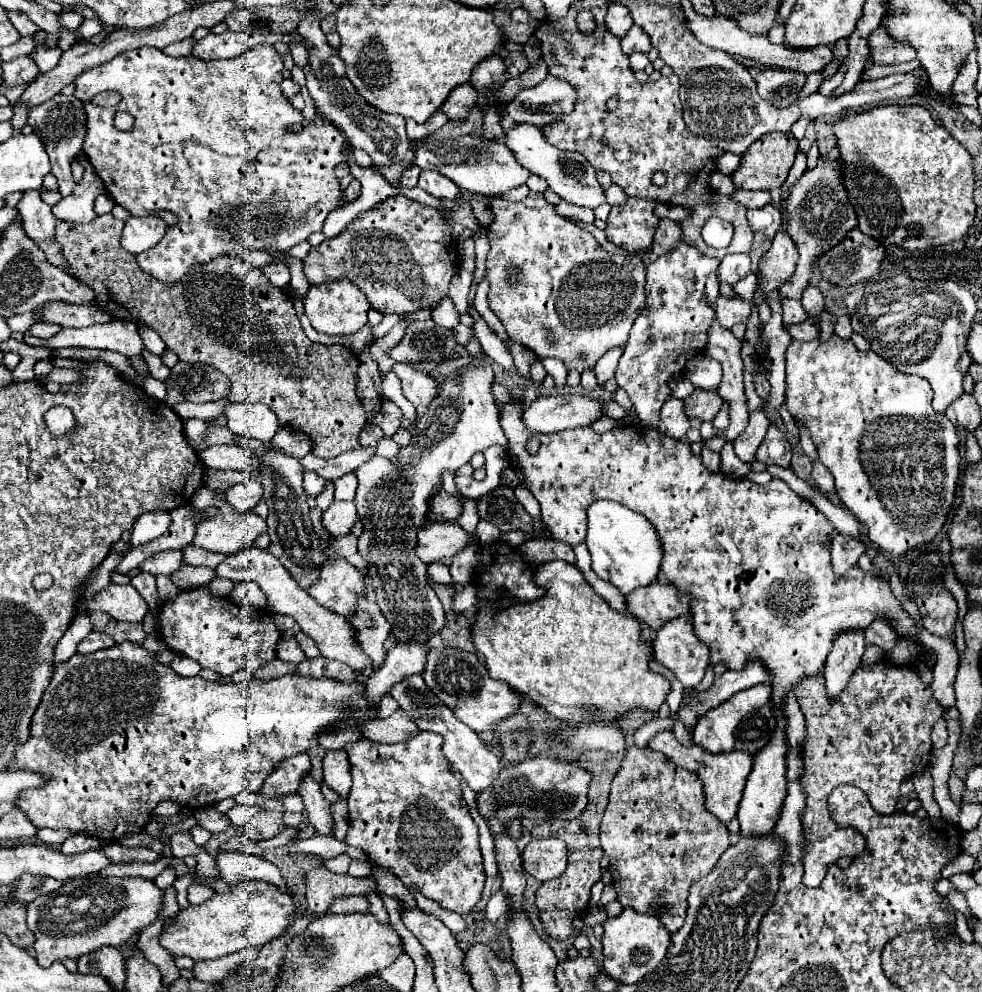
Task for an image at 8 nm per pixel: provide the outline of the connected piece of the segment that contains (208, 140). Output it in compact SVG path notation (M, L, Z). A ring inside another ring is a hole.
M257 45L247 49L245 53L233 57L233 59L225 59L225 61L203 61L197 57L169 57L163 51L155 49L155 47L139 47L139 49L131 49L131 51L123 51L117 57L113 57L111 61L105 61L97 67L91 67L89 71L83 71L73 83L75 83L75 97L81 99L83 107L85 107L85 115L87 115L87 135L85 135L85 143L83 143L83 151L87 153L91 165L95 167L95 171L99 173L99 177L105 183L107 193L115 199L115 203L123 205L133 217L147 217L147 215L157 215L159 211L171 211L177 217L177 223L171 227L167 227L165 237L149 251L137 255L137 263L139 267L149 273L151 277L155 277L161 283L179 283L183 279L185 273L189 273L193 267L199 265L207 265L217 257L223 255L245 255L249 251L257 251L257 247L261 247L261 251L279 251L279 253L287 253L291 247L295 247L301 241L307 241L307 237L315 231L321 231L323 221L327 219L327 215L331 211L335 211L337 207L343 205L343 191L339 185L339 179L335 177L335 167L337 163L345 161L345 153L343 153L343 145L345 145L345 137L343 133L329 121L323 121L319 117L315 117L313 123L307 123L301 115L301 111L293 109L289 99L283 97L281 93L281 71L283 71L283 59L281 55L275 51L273 45ZM103 91L119 91L123 95L121 103L115 107L97 107L91 103L91 99L97 93ZM117 111L125 111L129 113L135 121L133 127L129 131L121 131L113 125L113 117ZM291 125L301 125L301 131L297 133L289 133Z

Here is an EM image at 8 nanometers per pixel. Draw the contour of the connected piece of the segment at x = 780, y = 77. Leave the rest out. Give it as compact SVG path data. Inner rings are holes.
M767 69L755 77L759 95L773 107L789 107L801 93L807 77L793 75L793 71Z

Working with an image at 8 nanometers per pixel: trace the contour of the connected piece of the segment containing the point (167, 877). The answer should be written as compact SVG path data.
M167 867L161 875L157 875L157 877L153 879L153 883L155 883L161 891L165 891L167 887L171 887L171 885L173 885L173 881L175 881L175 871L173 871L171 867Z

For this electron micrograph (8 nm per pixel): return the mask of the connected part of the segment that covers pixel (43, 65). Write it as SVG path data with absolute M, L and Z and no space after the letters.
M35 33L35 49L33 49L33 53L31 53L31 57L33 57L33 61L37 63L37 67L39 67L39 71L49 71L49 69L53 69L55 65L57 65L57 59L61 57L61 51L53 51L53 49L49 49L49 47L45 47L45 39L47 39L47 35L43 35L43 33Z

